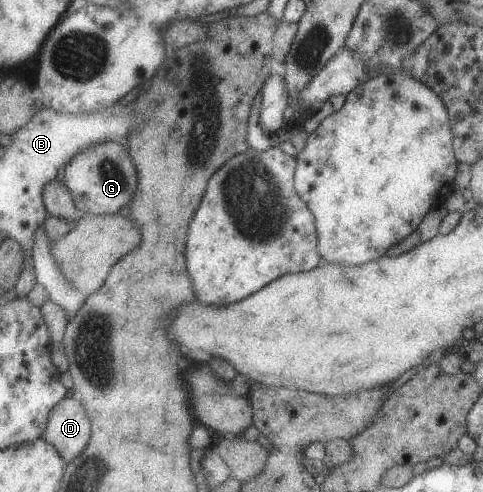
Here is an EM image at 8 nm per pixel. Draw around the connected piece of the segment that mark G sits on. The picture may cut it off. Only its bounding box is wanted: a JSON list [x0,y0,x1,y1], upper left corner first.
[63,140,138,215]

